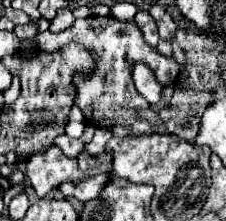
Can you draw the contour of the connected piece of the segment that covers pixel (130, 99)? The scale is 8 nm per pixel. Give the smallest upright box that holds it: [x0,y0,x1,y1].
[37,17,179,135]

